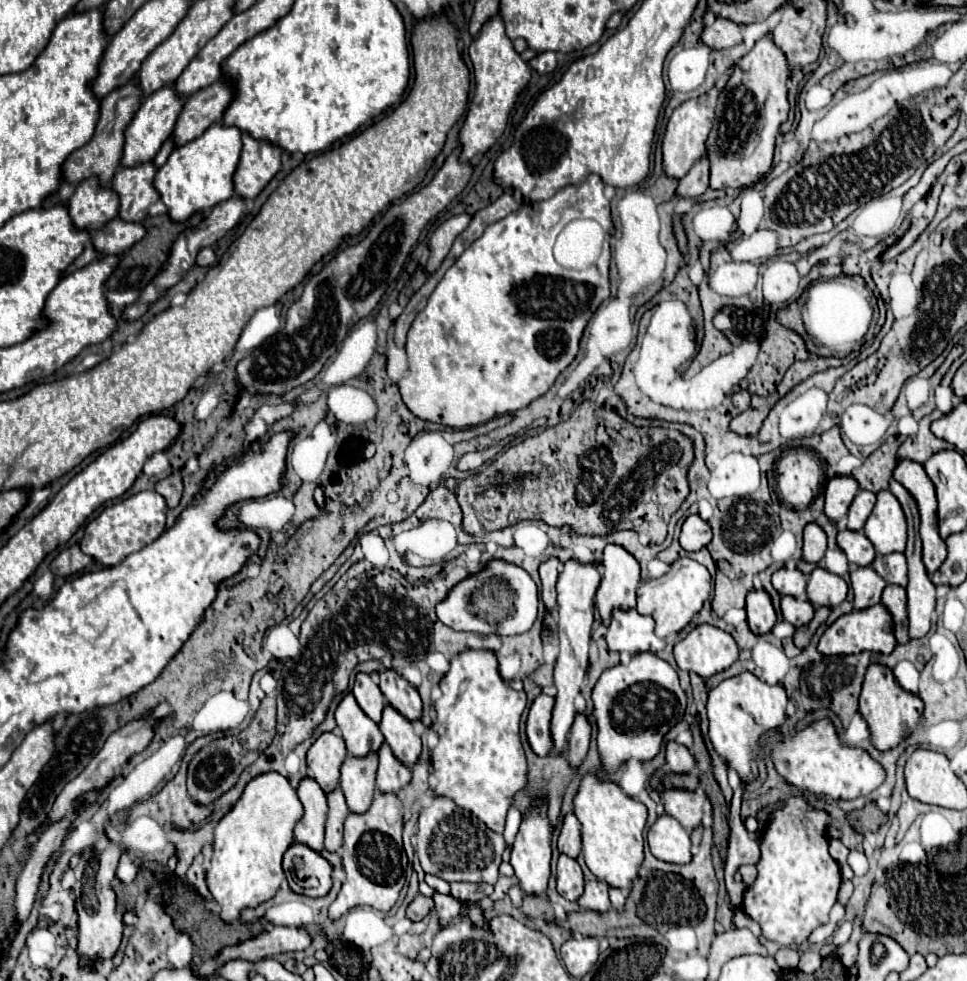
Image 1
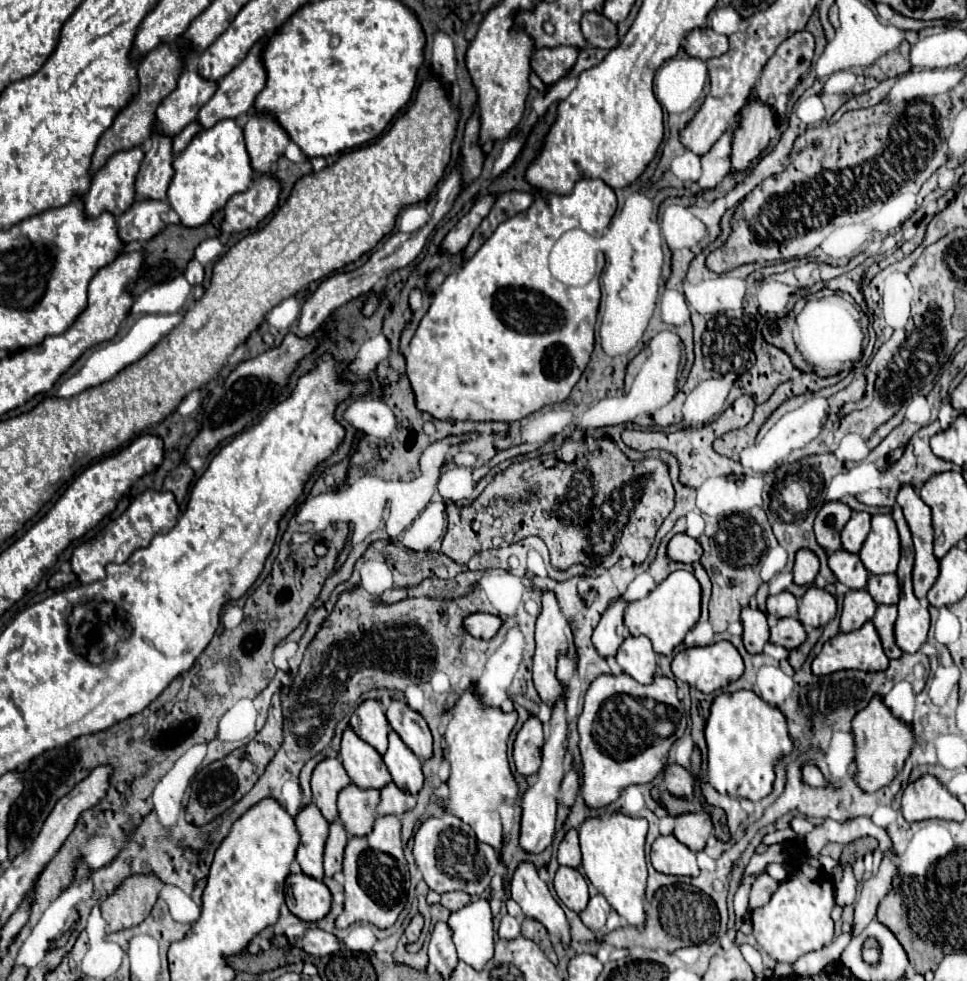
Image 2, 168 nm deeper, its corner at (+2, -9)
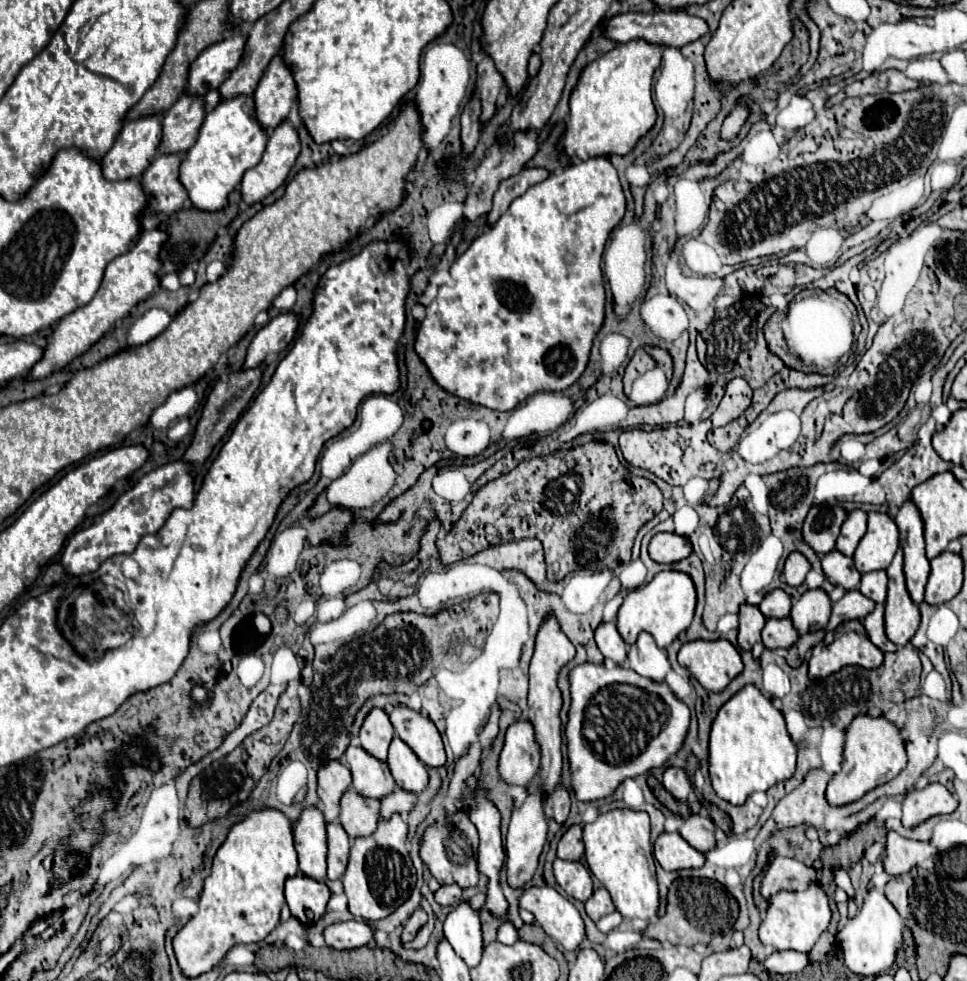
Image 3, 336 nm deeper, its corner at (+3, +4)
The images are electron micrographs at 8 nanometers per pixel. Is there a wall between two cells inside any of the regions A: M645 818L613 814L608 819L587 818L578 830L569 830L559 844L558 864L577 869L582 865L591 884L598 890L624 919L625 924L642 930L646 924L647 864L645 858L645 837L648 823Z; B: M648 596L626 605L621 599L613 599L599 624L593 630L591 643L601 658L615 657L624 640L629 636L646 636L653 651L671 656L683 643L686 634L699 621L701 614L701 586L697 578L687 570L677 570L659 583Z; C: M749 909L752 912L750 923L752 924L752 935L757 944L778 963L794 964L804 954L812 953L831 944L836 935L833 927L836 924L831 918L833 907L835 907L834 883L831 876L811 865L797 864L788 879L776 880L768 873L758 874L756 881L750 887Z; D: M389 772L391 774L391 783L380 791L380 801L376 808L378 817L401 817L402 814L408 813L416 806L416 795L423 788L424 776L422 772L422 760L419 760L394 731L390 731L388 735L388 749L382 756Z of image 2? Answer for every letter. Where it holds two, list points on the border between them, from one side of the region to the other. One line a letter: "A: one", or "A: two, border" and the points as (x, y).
A: two, border (578, 830), (577, 836), (582, 864)
B: two, border (626, 605), (623, 613), (623, 623), (630, 635)
C: two, border (780, 881), (770, 898), (763, 905), (751, 911)
D: two, border (391, 781), (400, 789), (415, 795)

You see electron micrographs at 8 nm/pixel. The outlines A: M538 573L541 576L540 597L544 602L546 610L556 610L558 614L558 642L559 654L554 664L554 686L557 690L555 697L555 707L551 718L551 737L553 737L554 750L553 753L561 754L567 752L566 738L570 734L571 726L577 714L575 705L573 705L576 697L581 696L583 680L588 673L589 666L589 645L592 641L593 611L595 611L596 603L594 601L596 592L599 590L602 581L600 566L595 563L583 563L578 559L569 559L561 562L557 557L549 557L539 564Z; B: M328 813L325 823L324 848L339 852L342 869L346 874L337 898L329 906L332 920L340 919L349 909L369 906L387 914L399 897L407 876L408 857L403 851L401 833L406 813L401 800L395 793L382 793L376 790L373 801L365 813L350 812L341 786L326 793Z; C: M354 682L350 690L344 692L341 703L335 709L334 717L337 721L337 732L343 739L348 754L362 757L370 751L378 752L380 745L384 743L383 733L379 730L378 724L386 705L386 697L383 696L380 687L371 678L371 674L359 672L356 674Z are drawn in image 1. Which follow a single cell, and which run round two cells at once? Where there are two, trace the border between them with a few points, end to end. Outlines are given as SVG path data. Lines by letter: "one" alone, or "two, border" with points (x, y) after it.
A: two, border (562, 562), (559, 566), (555, 584), (556, 609)
B: two, border (349, 811), (343, 821), (342, 842), (339, 851)
C: two, border (350, 689), (358, 706), (377, 724)

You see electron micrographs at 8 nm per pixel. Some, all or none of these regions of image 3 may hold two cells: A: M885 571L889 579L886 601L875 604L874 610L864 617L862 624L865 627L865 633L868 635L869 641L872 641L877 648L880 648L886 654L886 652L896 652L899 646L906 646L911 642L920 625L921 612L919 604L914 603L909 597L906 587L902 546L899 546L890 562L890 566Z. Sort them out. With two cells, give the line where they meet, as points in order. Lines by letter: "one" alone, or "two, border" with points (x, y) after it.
A: two, border (885, 602), (884, 632), (898, 646)

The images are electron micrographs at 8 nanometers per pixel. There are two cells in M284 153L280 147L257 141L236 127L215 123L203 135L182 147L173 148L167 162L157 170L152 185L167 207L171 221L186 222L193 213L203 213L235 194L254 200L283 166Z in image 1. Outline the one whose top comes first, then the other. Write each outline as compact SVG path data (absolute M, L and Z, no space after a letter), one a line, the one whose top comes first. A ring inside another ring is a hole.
M215 123L209 129L205 130L203 135L189 141L189 143L182 147L173 148L167 162L157 170L155 178L153 178L152 185L154 185L156 193L159 193L160 200L165 203L167 207L167 215L171 221L186 222L191 220L193 213L203 213L209 210L222 201L227 201L234 195L233 175L237 164L239 163L240 154L242 149L242 131L236 127L227 127Z
M242 132L242 149L233 175L234 194L254 200L283 166L284 153L280 147L257 141Z

